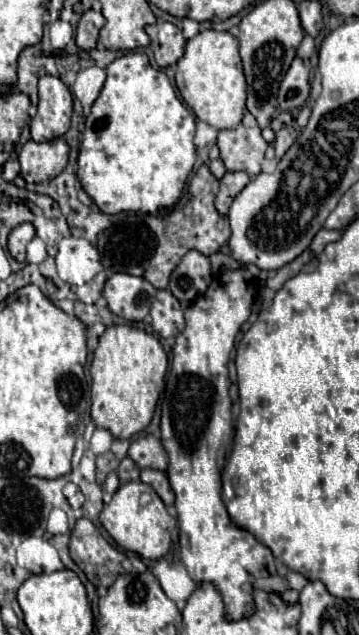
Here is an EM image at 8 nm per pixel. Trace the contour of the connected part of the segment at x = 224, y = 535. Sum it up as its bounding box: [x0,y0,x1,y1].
[161,271,275,619]

